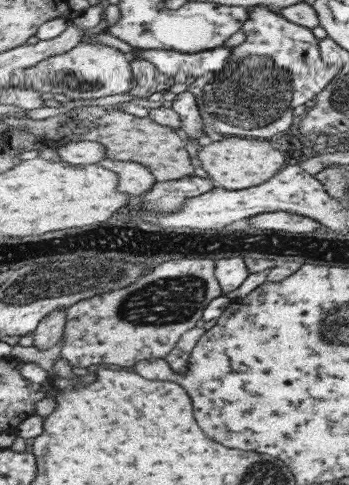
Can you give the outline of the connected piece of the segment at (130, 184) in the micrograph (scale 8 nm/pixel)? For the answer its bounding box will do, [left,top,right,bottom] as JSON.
[97,159,156,196]

